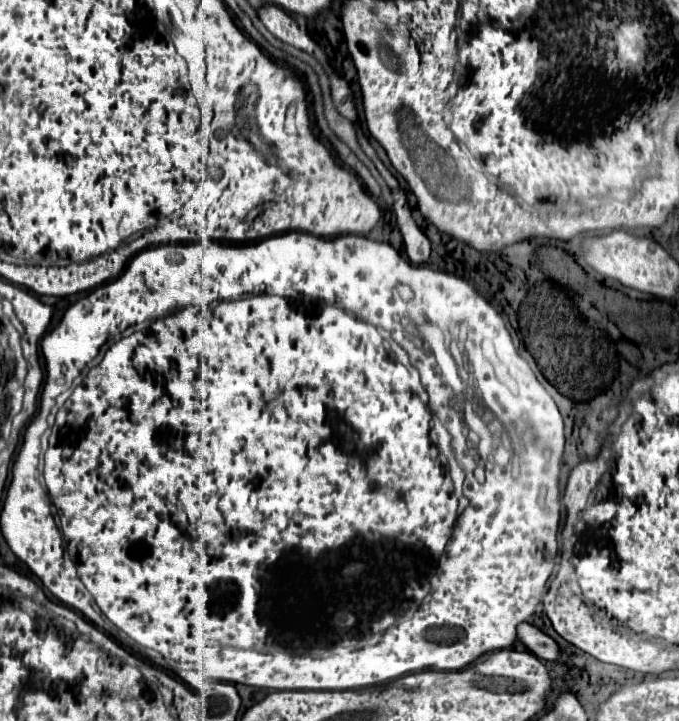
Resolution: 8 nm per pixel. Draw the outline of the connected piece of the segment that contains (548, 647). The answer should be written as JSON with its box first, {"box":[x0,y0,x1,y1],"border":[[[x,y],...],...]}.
{"box":[517,623,559,661],"border":[[[521,623],[517,627],[517,635],[519,635],[519,641],[531,653],[535,653],[539,659],[555,661],[559,657],[559,645],[549,635],[545,635],[543,631],[539,631],[537,627],[533,627],[529,623]]]}

